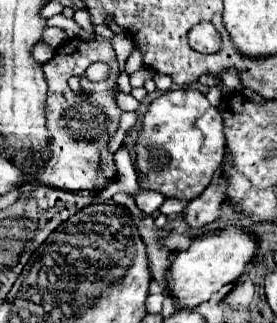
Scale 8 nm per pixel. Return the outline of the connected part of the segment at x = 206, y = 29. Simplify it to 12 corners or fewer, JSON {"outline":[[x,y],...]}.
{"outline":[[210,22],[190,30],[198,52],[220,50],[220,34]]}

